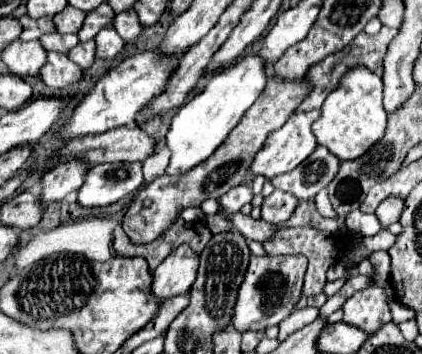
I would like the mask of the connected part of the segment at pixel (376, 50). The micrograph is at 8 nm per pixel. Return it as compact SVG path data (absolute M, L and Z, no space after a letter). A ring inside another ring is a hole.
M383 27L383 29L381 29L377 35L373 35L373 37L369 37L367 33L359 33L359 35L353 39L353 43L349 43L345 49L341 49L341 51L337 51L337 53L325 57L323 61L315 63L315 65L309 69L309 73L307 73L307 79L311 81L313 91L311 91L309 97L299 105L297 111L319 109L319 107L323 105L325 97L331 93L331 89L337 89L341 77L345 77L345 73L347 73L349 69L355 69L357 65L363 65L363 67L367 67L371 73L375 73L375 75L381 77L381 73L383 73L383 59L385 59L389 41L393 41L393 37L395 37L397 33L399 33L399 29L391 29L391 27Z

